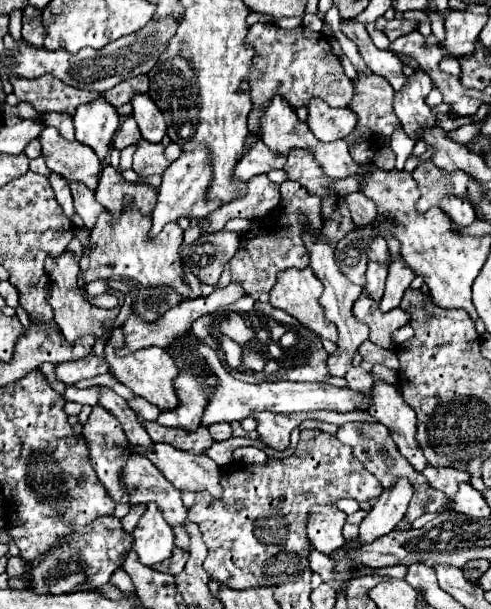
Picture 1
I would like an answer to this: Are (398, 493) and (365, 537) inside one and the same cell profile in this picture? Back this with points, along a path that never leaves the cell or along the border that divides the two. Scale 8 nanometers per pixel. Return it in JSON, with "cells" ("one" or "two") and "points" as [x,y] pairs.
{"cells":"one","points":[[383,518]]}

